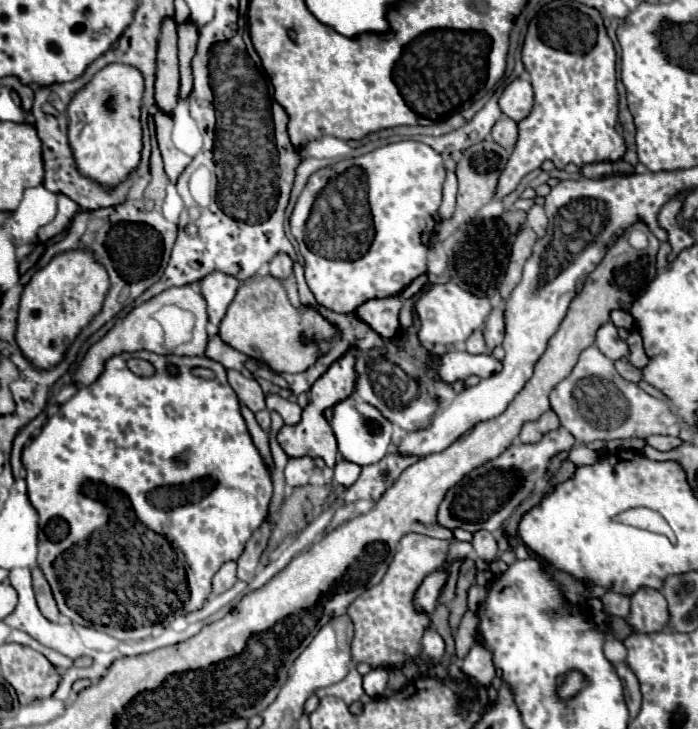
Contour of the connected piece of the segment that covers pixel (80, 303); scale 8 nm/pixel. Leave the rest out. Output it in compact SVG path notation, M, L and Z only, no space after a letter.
M70 250L56 254L30 278L22 292L16 342L24 356L36 368L52 368L58 364L78 332L100 312L108 288L108 272L90 250Z

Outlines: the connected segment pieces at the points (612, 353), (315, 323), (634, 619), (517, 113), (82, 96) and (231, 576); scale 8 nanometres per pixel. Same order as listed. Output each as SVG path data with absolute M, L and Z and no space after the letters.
M612 322L604 324L602 328L598 328L596 346L610 360L622 360L622 358L628 358L628 354L630 354L628 344L618 336L618 330L616 330L616 326Z
M266 276L260 282L242 284L238 288L226 316L220 322L220 338L260 364L266 364L274 372L296 374L310 368L310 364L314 364L314 360L318 360L318 356L326 350L320 348L322 342L328 344L330 340L330 336L324 336L324 322L326 320L310 308L294 308L286 298L280 280Z
M640 588L630 598L630 614L628 624L638 634L652 634L660 632L668 626L668 602L660 590L654 588Z
M516 78L502 94L500 98L500 108L506 116L510 116L512 120L520 122L522 118L526 118L530 114L534 106L534 94L532 94L532 86L526 80Z
M108 64L102 68L68 106L68 138L78 170L98 184L120 184L140 162L142 128L140 106L144 94L142 72L128 64Z
M226 562L214 576L214 582L212 582L212 592L214 594L222 594L226 592L228 588L232 588L236 582L236 562Z

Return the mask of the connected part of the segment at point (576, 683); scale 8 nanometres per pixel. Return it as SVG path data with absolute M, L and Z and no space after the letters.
M568 670L566 676L564 676L564 680L562 680L560 686L558 686L558 696L560 696L562 700L570 700L570 698L574 698L584 686L586 686L586 676L584 676L582 672L578 672L578 670Z

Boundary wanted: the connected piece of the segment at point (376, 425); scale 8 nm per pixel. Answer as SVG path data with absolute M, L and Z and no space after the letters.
M350 396L350 398L342 400L342 404L336 404L330 426L334 430L338 450L342 452L342 456L348 462L354 462L358 466L366 466L366 464L374 464L374 462L382 460L388 454L388 446L392 442L390 440L392 426L382 426L382 422L386 422L384 416L374 406L358 400L358 396Z

